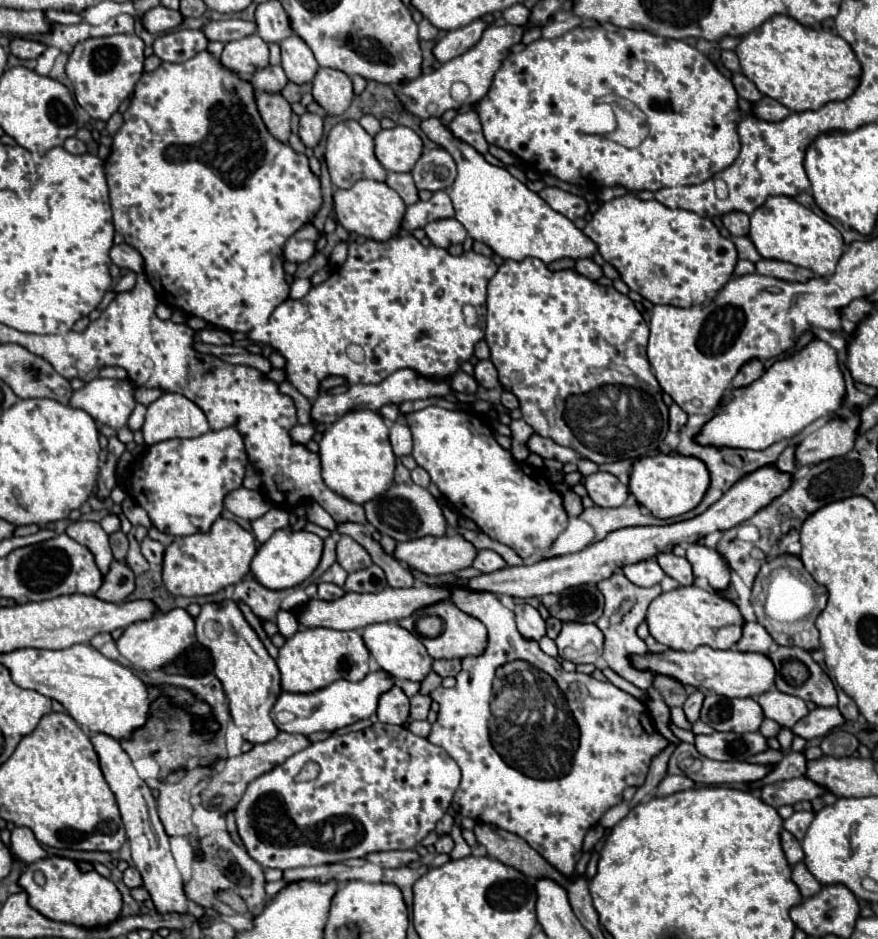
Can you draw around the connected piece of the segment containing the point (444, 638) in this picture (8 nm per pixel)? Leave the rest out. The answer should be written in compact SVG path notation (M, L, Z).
M439 601L439 603L427 605L427 607L415 611L411 617L401 619L399 625L401 625L403 629L415 631L415 623L417 623L421 617L429 617L429 615L435 615L435 617L439 617L439 619L443 621L443 631L441 631L437 637L423 637L423 635L417 635L417 637L421 639L421 643L425 645L427 653L429 653L433 659L453 659L453 657L461 657L461 659L463 659L463 657L467 657L467 655L479 655L479 651L483 651L483 647L485 647L485 643L487 643L487 629L485 629L485 625L483 625L479 619L475 619L475 617L463 613L461 609L457 609L451 601Z

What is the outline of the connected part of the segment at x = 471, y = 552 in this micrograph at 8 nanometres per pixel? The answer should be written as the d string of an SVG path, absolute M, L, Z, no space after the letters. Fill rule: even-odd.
M463 535L421 537L407 543L397 543L395 559L401 559L407 567L419 569L427 575L457 573L473 563L477 549Z

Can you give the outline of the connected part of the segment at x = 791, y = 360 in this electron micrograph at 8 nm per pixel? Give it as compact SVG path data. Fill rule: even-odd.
M815 337L813 341L807 343L801 351L797 351L791 357L775 361L769 369L763 371L763 375L753 381L747 387L733 387L731 395L723 395L717 413L701 427L701 433L695 435L695 443L699 445L715 445L717 449L721 447L731 447L731 449L753 449L753 451L763 451L771 447L777 441L791 439L799 435L807 425L817 421L819 417L835 417L847 397L845 391L845 379L839 369L839 357L837 351L825 343L823 339Z

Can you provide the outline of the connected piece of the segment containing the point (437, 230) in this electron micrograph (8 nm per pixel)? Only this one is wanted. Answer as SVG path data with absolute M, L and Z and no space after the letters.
M453 217L431 221L425 227L425 233L435 247L443 247L443 249L447 249L449 245L455 245L455 243L463 243L463 239L467 237L465 227Z

